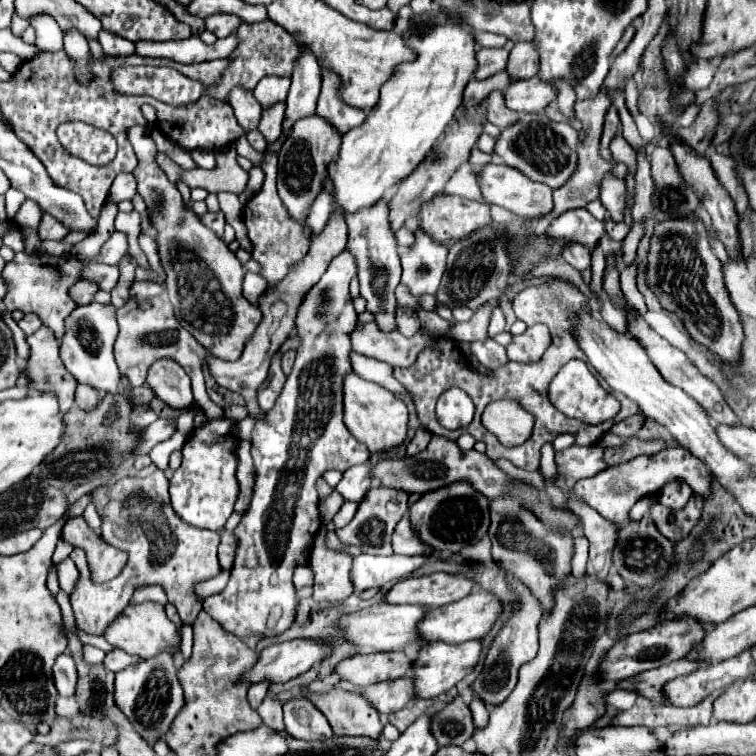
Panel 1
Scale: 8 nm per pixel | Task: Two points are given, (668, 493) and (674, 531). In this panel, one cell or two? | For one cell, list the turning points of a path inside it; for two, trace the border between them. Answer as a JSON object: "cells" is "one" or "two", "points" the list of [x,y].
{"cells":"two","points":[[657,503],[663,504],[666,508],[678,511],[684,509],[688,505],[689,497],[691,497],[693,494]]}

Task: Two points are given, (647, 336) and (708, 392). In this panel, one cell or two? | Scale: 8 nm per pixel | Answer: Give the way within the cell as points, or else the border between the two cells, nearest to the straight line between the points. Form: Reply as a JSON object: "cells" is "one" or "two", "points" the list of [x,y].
{"cells":"one","points":[[692,386]]}

